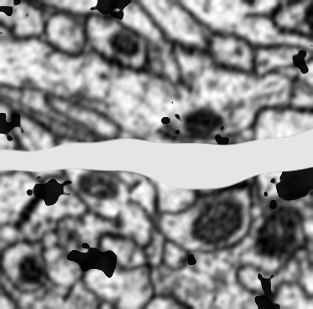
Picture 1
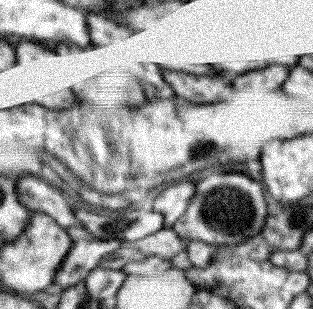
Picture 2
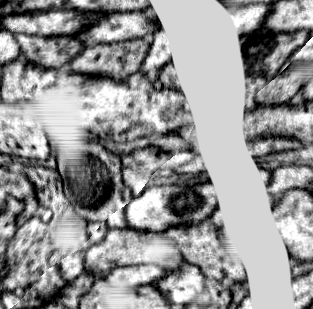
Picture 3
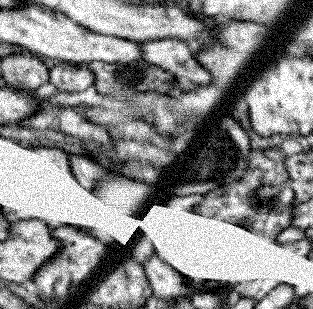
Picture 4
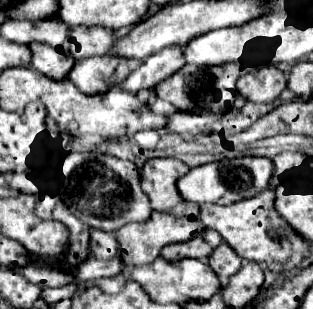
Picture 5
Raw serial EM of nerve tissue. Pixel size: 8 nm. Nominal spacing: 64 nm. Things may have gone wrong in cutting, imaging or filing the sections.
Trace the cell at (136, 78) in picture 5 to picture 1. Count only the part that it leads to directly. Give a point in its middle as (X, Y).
(129, 13)

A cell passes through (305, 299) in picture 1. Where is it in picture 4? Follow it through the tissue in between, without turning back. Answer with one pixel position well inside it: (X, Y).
(309, 214)

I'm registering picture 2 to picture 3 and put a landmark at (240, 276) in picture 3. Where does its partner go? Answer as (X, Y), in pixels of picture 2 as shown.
(52, 287)

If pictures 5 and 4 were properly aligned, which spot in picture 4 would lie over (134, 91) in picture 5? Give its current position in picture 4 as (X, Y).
(208, 89)

